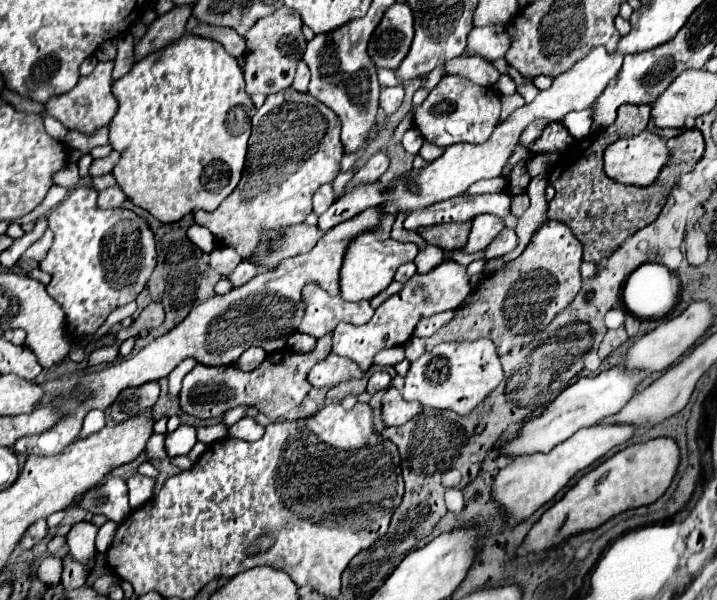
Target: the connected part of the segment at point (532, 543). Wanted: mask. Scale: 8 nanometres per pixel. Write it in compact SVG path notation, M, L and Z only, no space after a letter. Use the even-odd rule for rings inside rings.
M654 438L642 444L630 444L624 450L616 452L594 470L586 472L552 508L548 508L542 518L528 532L526 542L520 548L520 554L542 554L548 548L554 548L564 538L598 528L608 518L638 508L644 504L652 504L658 500L668 486L672 484L680 466L680 446L674 438Z

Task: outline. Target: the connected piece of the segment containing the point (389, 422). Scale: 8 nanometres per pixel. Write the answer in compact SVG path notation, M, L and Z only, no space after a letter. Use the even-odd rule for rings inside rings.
M388 388L382 400L382 420L386 426L402 426L420 414L422 406L418 402L408 402L402 398L398 388Z

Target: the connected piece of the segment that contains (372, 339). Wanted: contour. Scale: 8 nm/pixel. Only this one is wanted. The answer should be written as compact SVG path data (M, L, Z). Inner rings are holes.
M446 260L428 274L420 276L416 274L410 282L404 284L404 290L400 294L390 296L384 304L380 304L372 316L370 322L364 326L352 326L352 324L338 324L332 334L332 352L338 356L346 356L354 360L362 370L368 370L372 366L372 358L382 348L402 346L406 340L412 338L412 332L418 324L418 320L432 316L436 312L444 312L450 308L458 308L466 296L470 294L470 282L464 274L464 266L460 266L454 260ZM418 284L424 284L424 288L418 288Z

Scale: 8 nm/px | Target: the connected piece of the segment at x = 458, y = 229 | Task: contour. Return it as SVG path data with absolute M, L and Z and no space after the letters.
M450 222L450 224L436 224L436 226L426 226L416 230L428 244L434 244L442 250L458 250L466 244L468 232L470 232L470 222Z

